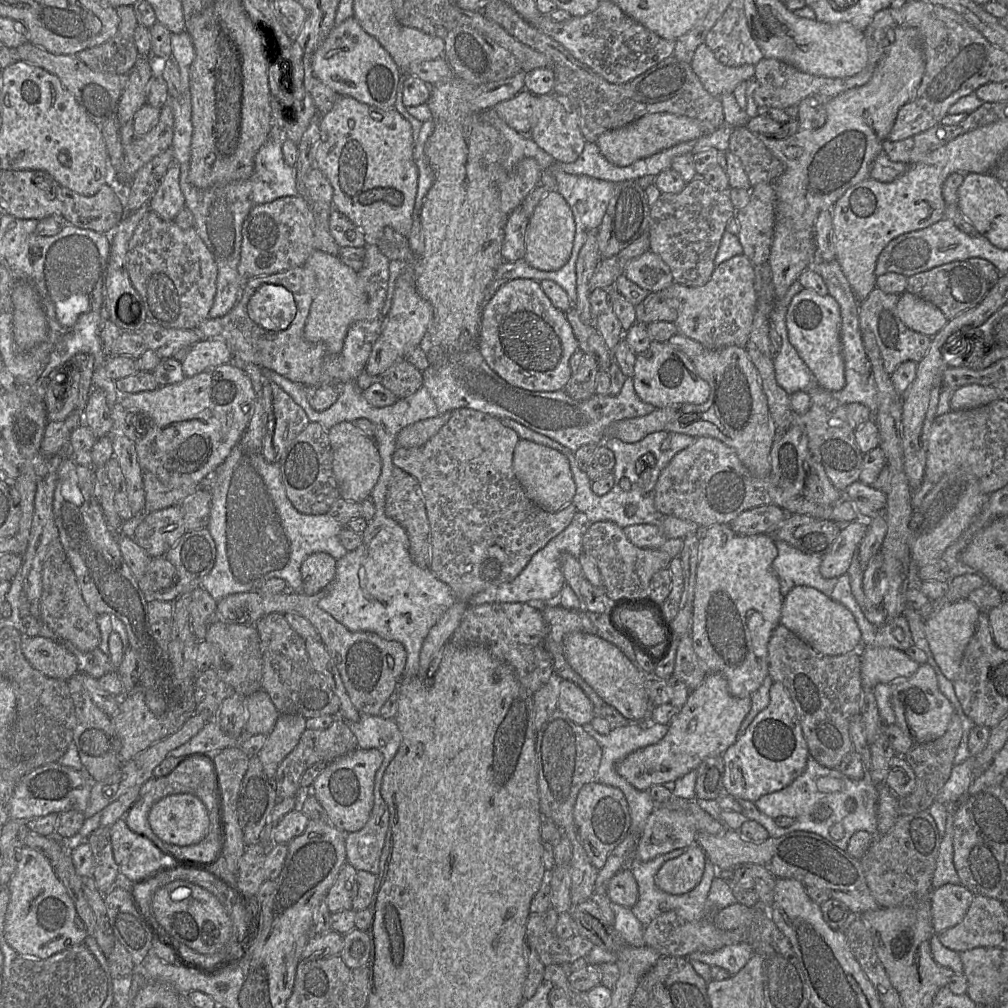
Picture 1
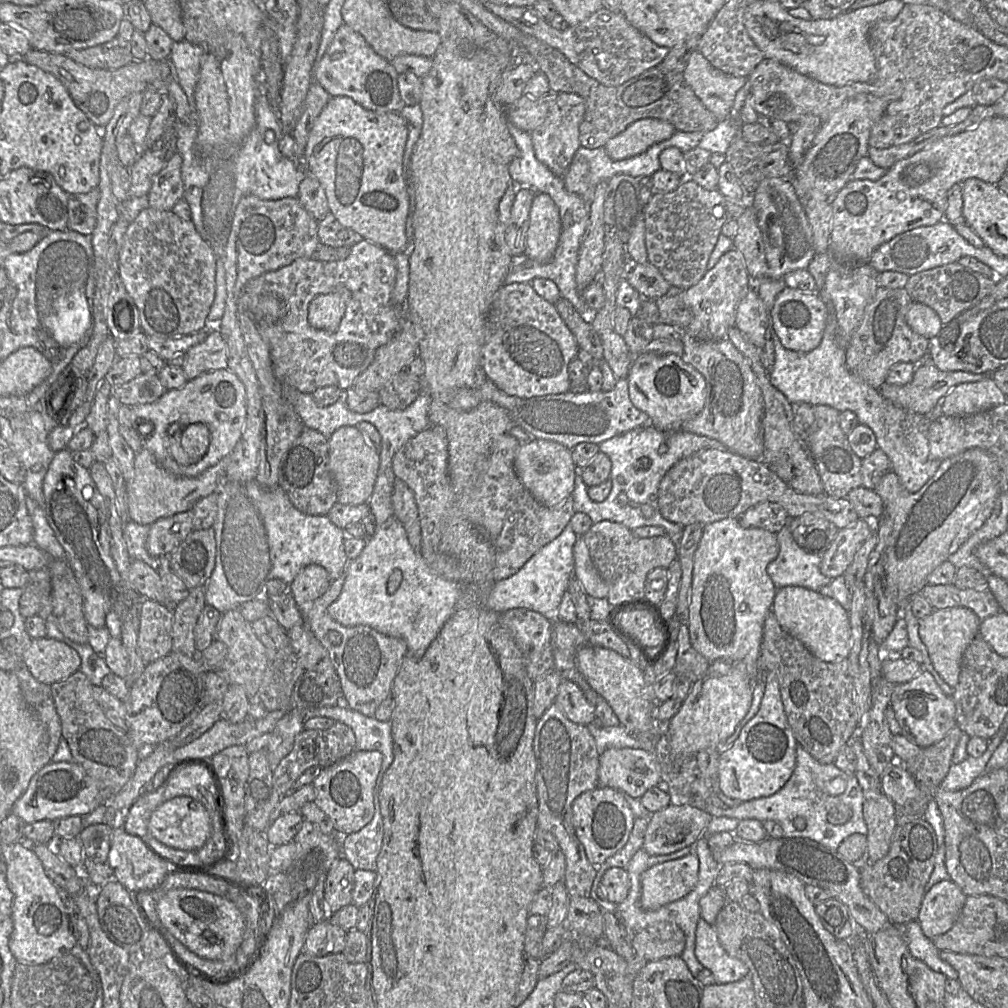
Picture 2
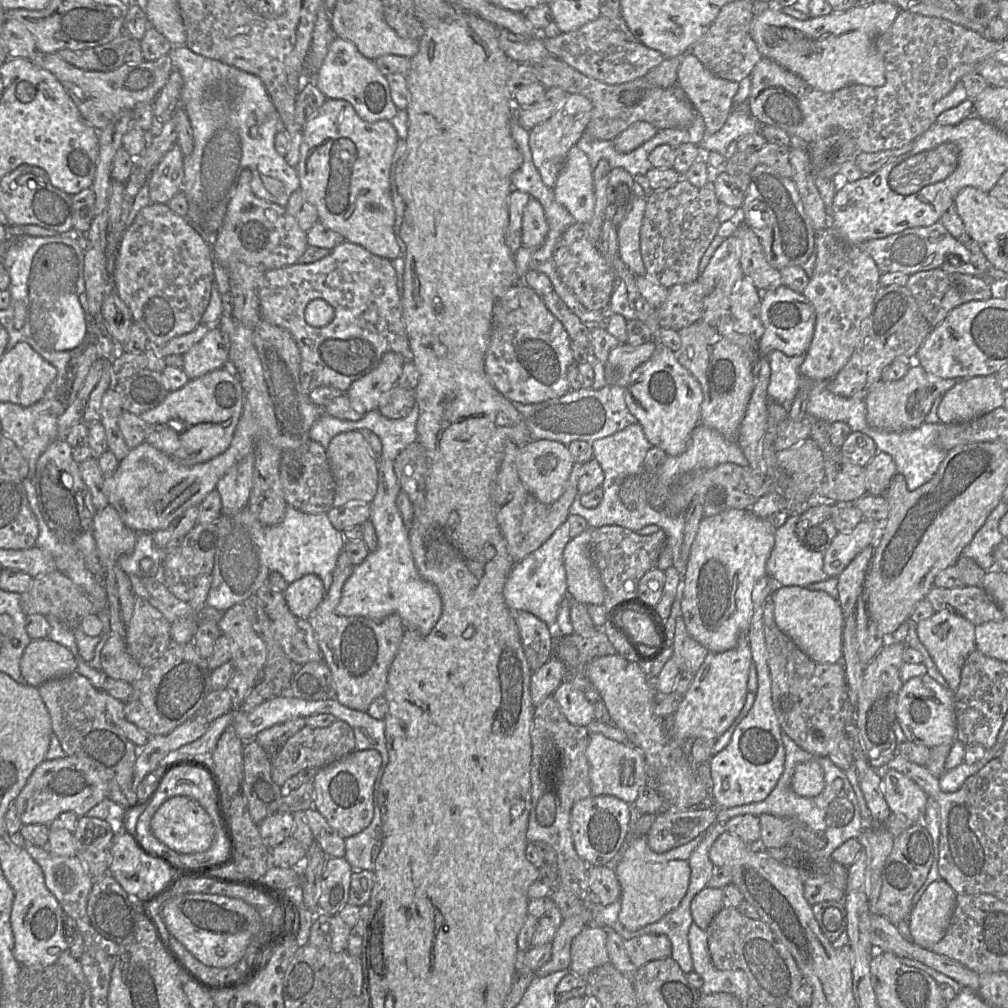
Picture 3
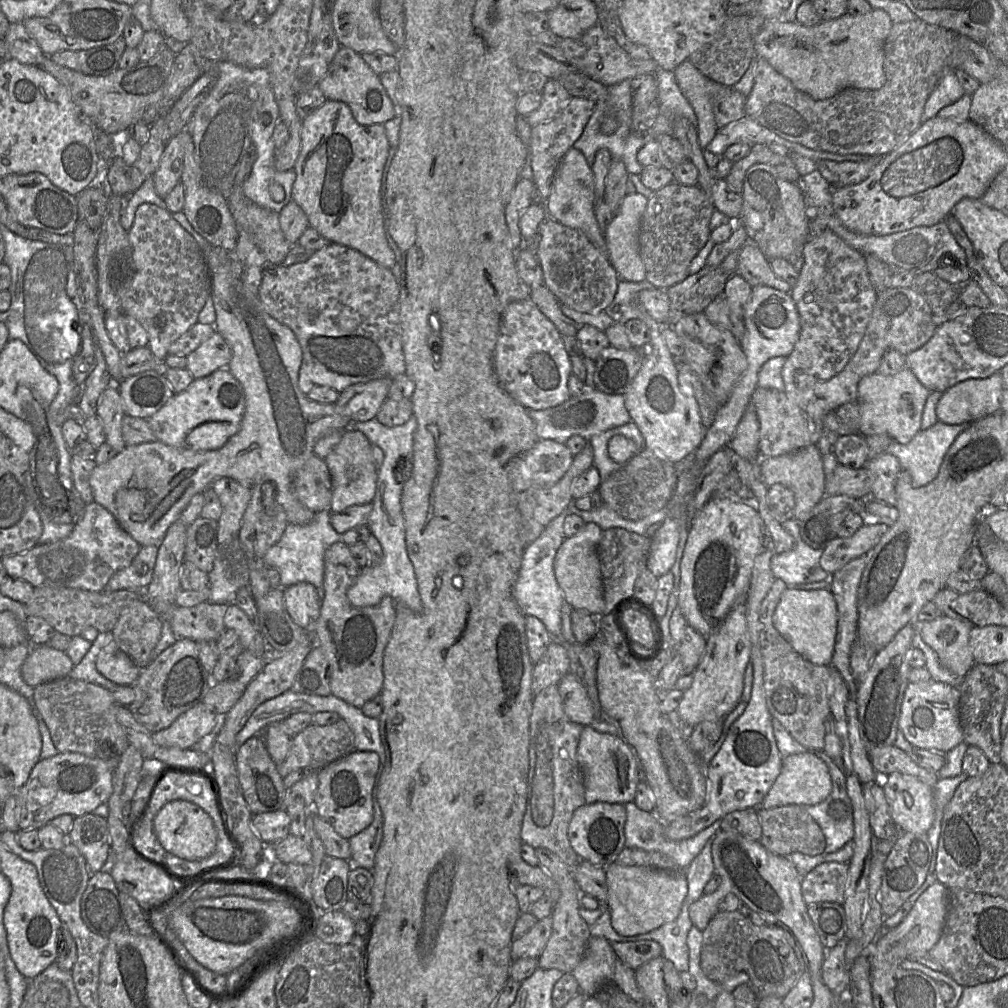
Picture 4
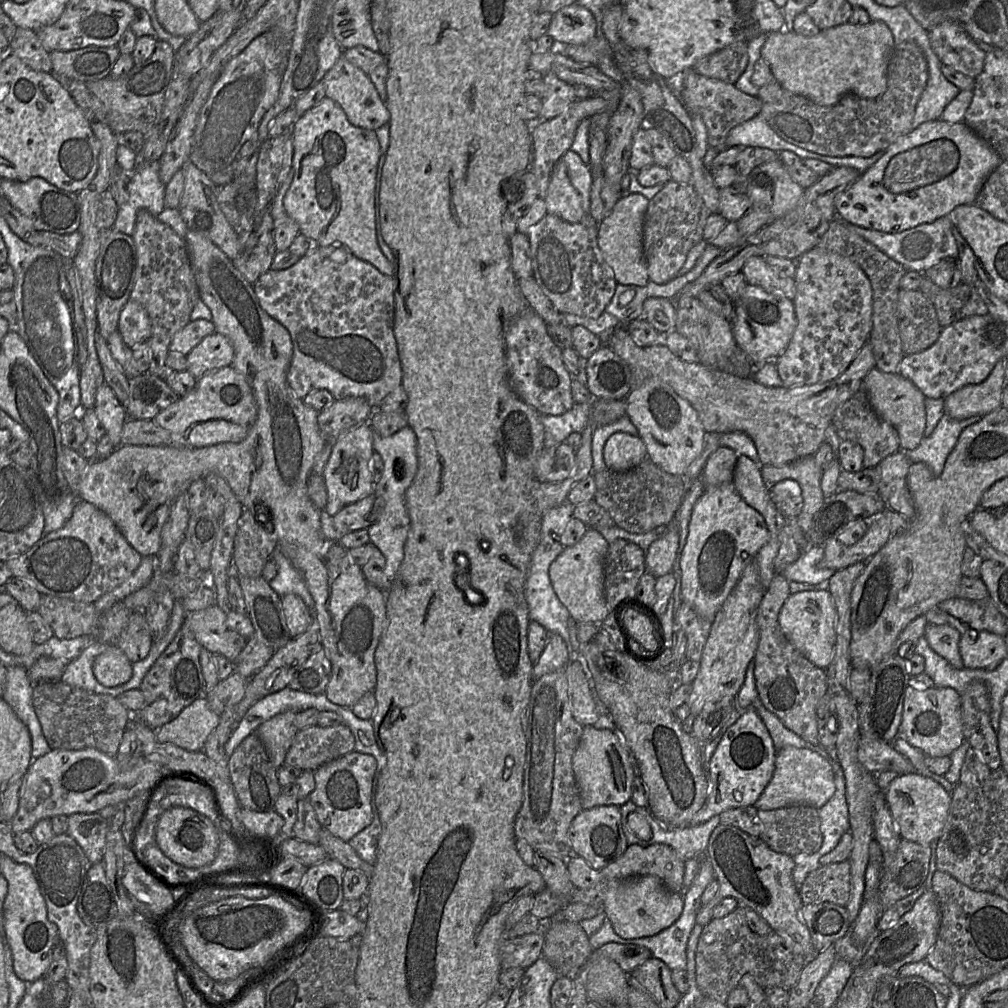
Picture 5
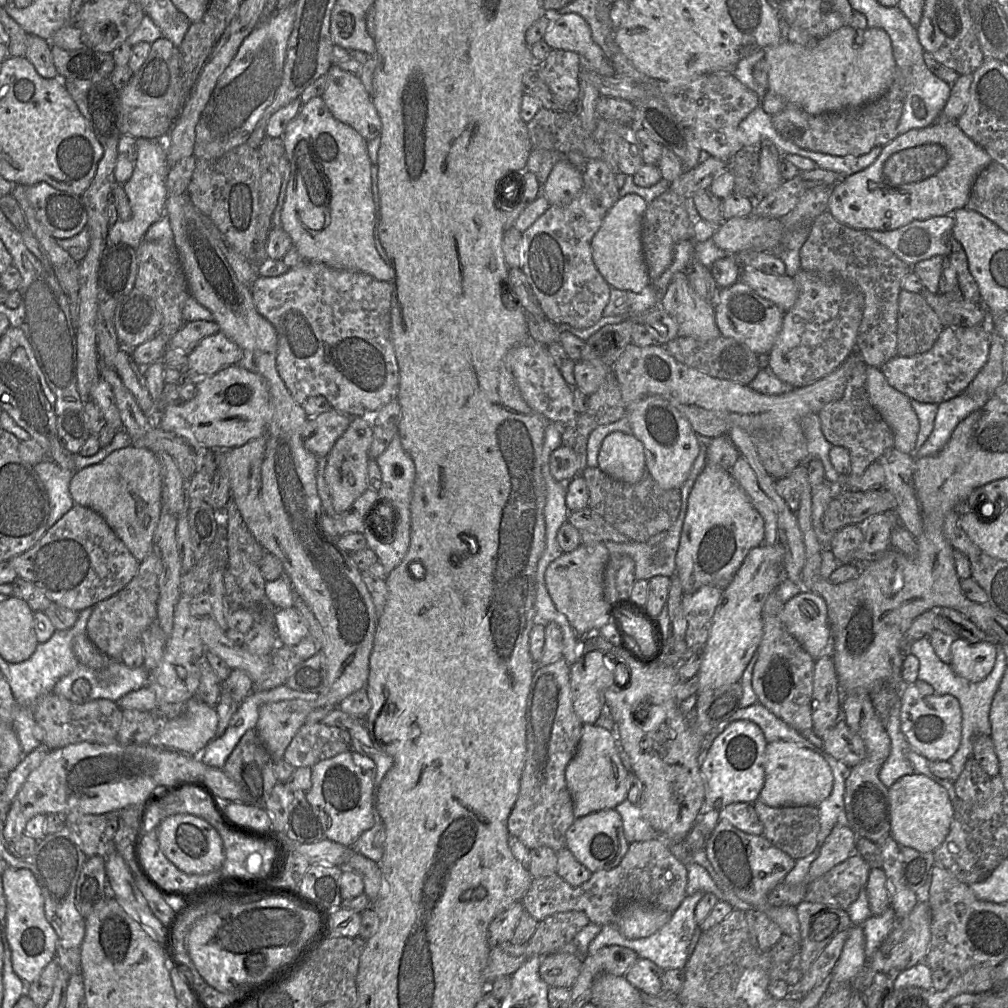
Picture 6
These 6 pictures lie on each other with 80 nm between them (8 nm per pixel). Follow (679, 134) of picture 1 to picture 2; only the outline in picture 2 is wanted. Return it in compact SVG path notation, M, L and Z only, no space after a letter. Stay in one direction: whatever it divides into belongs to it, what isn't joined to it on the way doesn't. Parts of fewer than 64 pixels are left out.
M656 118L639 119L604 145L613 160L624 160L645 152L652 145L669 139L675 132L673 124Z

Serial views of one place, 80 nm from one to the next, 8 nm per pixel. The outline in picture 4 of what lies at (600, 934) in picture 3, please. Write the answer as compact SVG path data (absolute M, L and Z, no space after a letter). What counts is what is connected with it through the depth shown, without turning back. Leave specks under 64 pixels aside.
M591 936L582 960L572 972L580 992L586 997L595 996L604 985L613 982L617 959L609 941Z

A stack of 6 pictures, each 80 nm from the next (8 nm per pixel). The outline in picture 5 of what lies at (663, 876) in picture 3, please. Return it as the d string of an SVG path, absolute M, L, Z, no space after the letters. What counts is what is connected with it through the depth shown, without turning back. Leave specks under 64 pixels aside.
M646 875L610 880L601 911L605 913L617 935L632 939L658 934L679 918L682 909L682 893L670 892L658 877Z

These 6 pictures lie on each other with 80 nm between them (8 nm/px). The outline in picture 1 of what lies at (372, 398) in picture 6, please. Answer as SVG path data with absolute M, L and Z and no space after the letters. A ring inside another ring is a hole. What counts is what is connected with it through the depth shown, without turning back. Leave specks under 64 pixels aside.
M373 241L364 246L364 266L357 272L358 280L367 295L368 308L366 316L353 323L348 329L342 351L336 356L329 356L321 343L308 341L304 336L304 327L309 315L310 306L317 295L318 283L313 271L305 266L298 266L279 273L258 276L249 280L243 290L243 295L232 310L221 318L203 321L196 329L201 339L222 339L230 348L232 361L253 363L264 371L272 370L294 383L310 388L321 385L341 386L344 383L356 381L365 370L373 344L381 333L384 321L383 307L387 297L388 280L390 276L389 259L381 253ZM263 284L284 286L294 297L297 312L295 318L285 330L267 330L253 327L249 320L250 302L253 293Z

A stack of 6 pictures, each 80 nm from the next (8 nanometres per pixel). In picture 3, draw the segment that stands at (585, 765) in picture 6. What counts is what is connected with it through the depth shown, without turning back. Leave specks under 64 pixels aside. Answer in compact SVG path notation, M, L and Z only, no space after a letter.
M589 733L585 754L589 764L590 795L611 795L633 804L639 789L647 783L648 767L643 753L628 742L620 743L600 733Z

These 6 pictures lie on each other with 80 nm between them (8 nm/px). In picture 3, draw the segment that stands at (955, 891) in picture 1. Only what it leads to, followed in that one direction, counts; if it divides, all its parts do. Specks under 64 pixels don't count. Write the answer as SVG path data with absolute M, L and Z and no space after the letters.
M943 879L927 887L907 921L910 940L914 944L930 949L944 937L956 906L957 895Z

